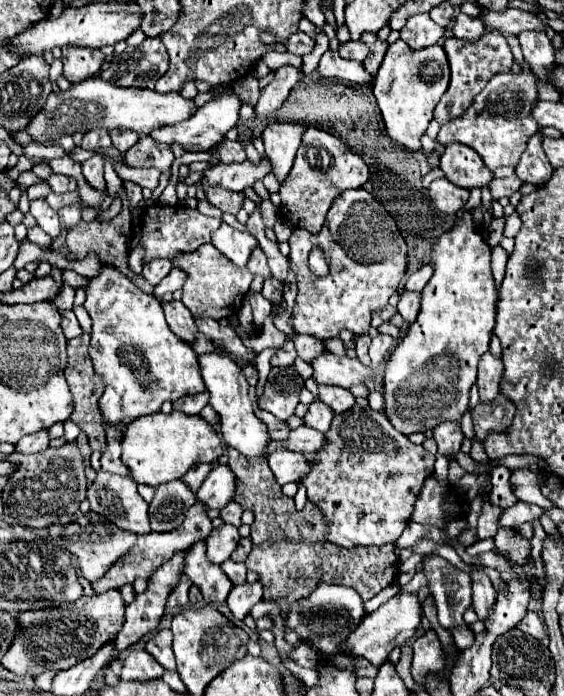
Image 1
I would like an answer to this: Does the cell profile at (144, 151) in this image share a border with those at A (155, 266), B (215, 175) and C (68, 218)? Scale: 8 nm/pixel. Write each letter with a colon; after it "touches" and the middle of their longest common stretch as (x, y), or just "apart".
A: apart
B: apart
C: apart

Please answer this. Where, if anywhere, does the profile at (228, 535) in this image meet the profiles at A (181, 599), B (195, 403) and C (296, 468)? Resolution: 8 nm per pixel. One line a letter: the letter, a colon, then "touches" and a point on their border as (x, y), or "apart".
A: apart
B: apart
C: apart

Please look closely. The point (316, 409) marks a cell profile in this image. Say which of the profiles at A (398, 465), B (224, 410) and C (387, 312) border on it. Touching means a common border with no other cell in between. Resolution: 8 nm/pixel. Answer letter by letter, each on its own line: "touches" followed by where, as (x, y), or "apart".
A: touches (330, 424)
B: apart
C: apart

